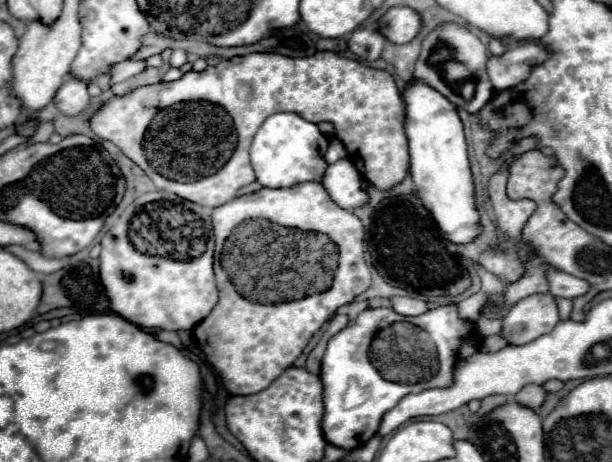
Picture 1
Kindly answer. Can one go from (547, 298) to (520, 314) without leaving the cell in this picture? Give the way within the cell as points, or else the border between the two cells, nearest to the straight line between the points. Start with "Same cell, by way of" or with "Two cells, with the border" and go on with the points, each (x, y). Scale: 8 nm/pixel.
Same cell, by way of (536, 314)

